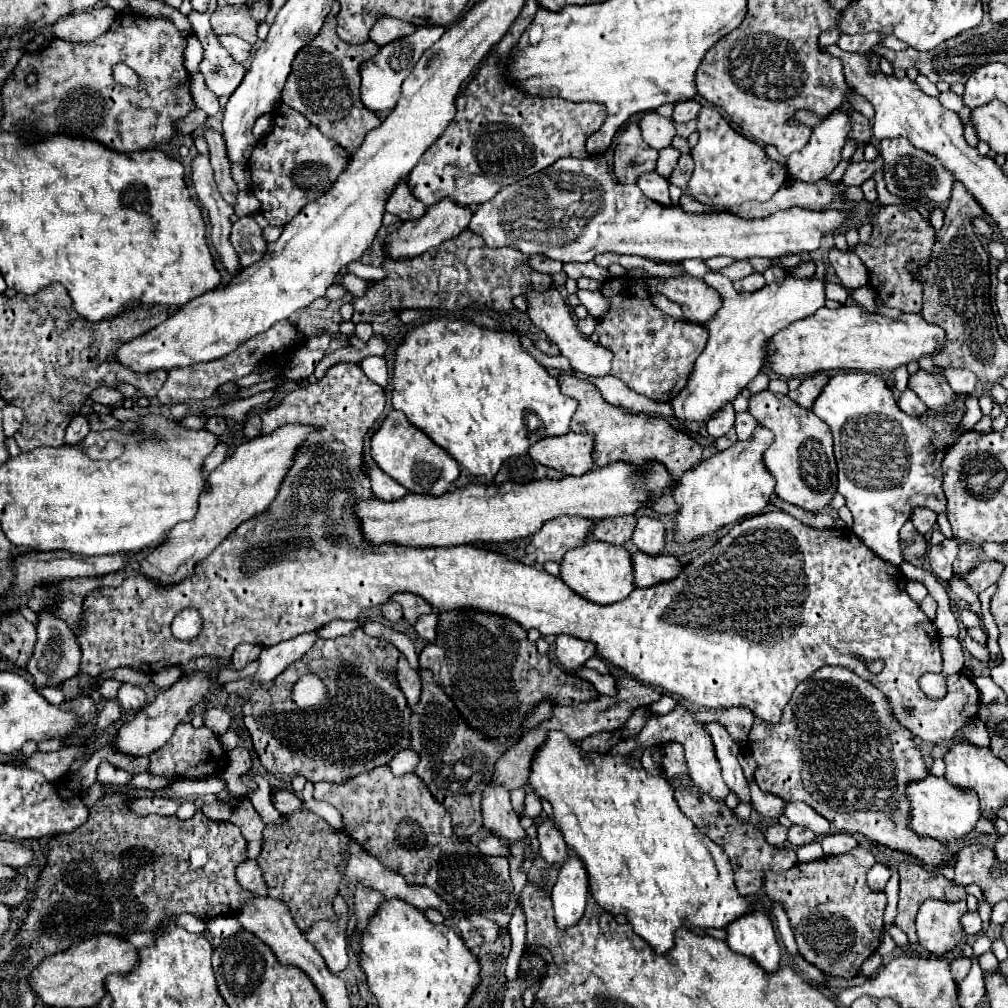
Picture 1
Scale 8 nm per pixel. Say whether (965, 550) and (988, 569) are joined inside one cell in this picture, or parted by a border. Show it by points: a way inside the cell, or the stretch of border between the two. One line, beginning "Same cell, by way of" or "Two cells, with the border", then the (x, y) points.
Two cells, with the border (961, 577), (963, 574), (972, 571), (972, 569), (975, 568), (975, 566), (977, 566), (979, 560), (981, 560), (982, 558)

